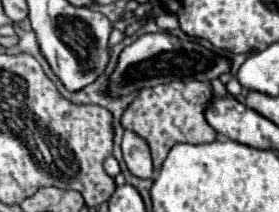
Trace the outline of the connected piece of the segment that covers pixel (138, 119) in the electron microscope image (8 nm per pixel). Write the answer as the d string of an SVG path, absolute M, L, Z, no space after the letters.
M170 82L160 84L148 90L142 90L138 98L128 106L128 110L122 116L122 126L126 130L132 130L140 134L152 150L154 168L160 168L160 162L164 162L168 150L178 142L188 144L202 144L202 142L214 142L216 130L208 126L204 118L204 110L212 98L212 86L208 82Z

